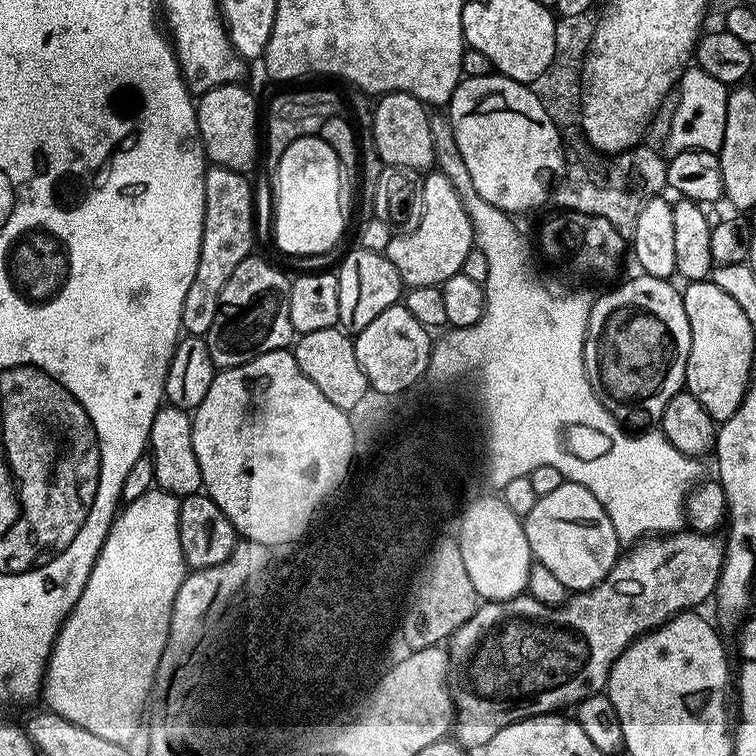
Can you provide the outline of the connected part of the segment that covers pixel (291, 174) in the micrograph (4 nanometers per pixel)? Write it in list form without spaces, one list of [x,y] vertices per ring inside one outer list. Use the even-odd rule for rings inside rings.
[[[318,134],[307,136],[306,138],[298,138],[298,142],[290,142],[290,146],[286,146],[286,150],[282,154],[280,160],[275,161],[276,168],[276,244],[288,256],[316,256],[319,252],[328,252],[340,240],[340,235],[344,232],[344,220],[346,213],[342,210],[342,206],[338,206],[338,194],[340,193],[340,163],[334,154],[334,150],[330,150],[330,146],[326,146],[326,142]]]

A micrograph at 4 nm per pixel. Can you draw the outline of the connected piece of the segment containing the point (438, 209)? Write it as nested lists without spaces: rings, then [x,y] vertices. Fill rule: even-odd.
[[[438,170],[424,176],[422,186],[422,222],[409,232],[393,235],[384,255],[398,270],[401,285],[408,288],[418,286],[443,286],[447,280],[462,272],[462,262],[474,247],[474,230],[470,218],[458,198],[458,190],[450,186],[450,178]]]

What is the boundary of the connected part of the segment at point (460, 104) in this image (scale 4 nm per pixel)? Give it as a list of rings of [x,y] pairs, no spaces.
[[[464,76],[454,90],[452,99],[446,105],[446,115],[454,130],[458,150],[470,170],[474,190],[490,206],[498,206],[504,212],[532,212],[549,203],[554,185],[564,170],[564,141],[562,132],[552,121],[542,102],[525,85],[510,79],[509,76]]]

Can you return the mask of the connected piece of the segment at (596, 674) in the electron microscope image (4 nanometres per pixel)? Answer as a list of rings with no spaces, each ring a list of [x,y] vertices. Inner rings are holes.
[[[681,530],[679,532],[669,532],[663,536],[649,536],[643,540],[637,540],[617,560],[616,565],[610,570],[610,574],[606,574],[606,578],[602,582],[598,582],[598,586],[594,586],[588,592],[577,592],[569,595],[568,599],[563,604],[559,604],[557,608],[546,606],[527,594],[521,594],[509,600],[490,600],[481,603],[477,607],[475,614],[458,631],[452,633],[450,637],[450,645],[452,644],[452,648],[450,647],[451,655],[455,659],[457,656],[460,659],[461,666],[464,667],[464,673],[460,676],[460,685],[457,688],[455,685],[454,688],[454,736],[456,732],[457,737],[455,736],[455,739],[460,747],[465,750],[471,750],[471,748],[483,749],[484,745],[490,742],[490,738],[494,738],[494,734],[498,734],[498,730],[502,730],[514,722],[525,720],[531,716],[556,714],[561,710],[571,709],[592,693],[603,693],[614,662],[623,654],[624,649],[632,641],[637,640],[645,632],[652,632],[658,626],[662,626],[671,616],[676,616],[679,612],[699,609],[701,607],[699,604],[707,596],[709,599],[715,593],[716,583],[720,577],[722,562],[724,561],[723,543],[719,539],[716,541],[716,538],[715,535],[706,532]]]

